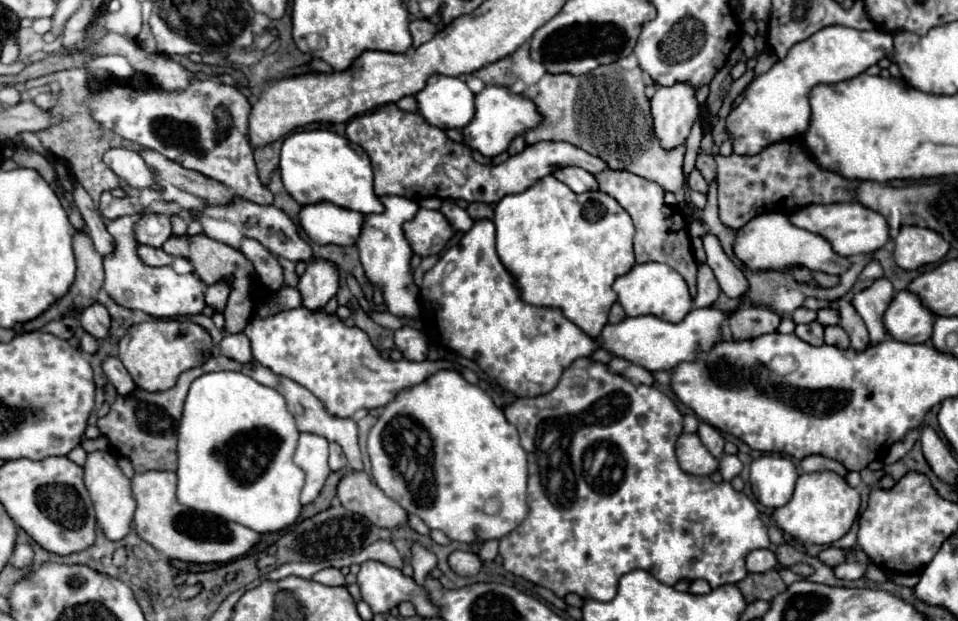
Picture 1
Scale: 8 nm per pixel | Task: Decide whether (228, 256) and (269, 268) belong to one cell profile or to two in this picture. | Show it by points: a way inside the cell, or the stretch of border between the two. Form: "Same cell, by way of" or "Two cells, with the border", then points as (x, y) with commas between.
Two cells, with the border (239, 249), (253, 263), (254, 269), (257, 273), (257, 283)

